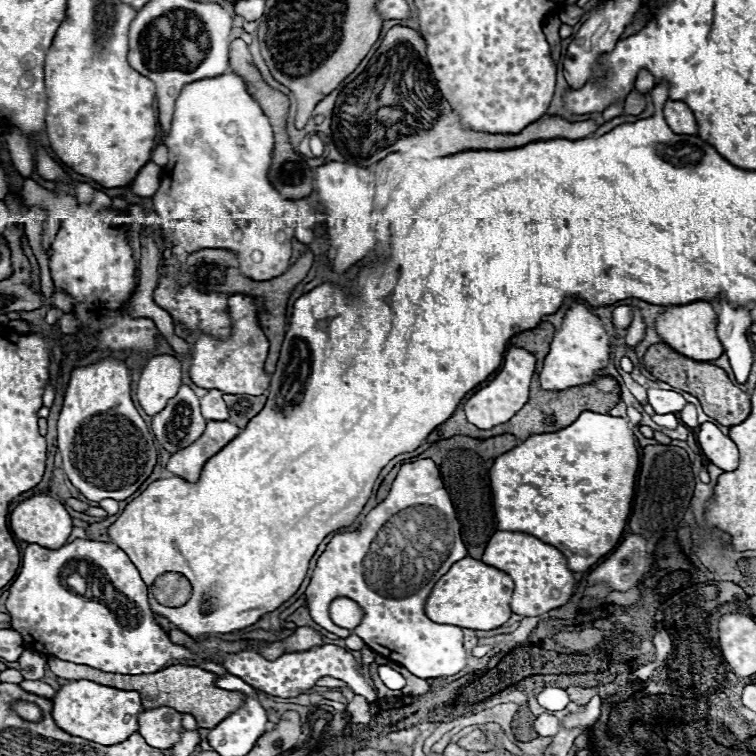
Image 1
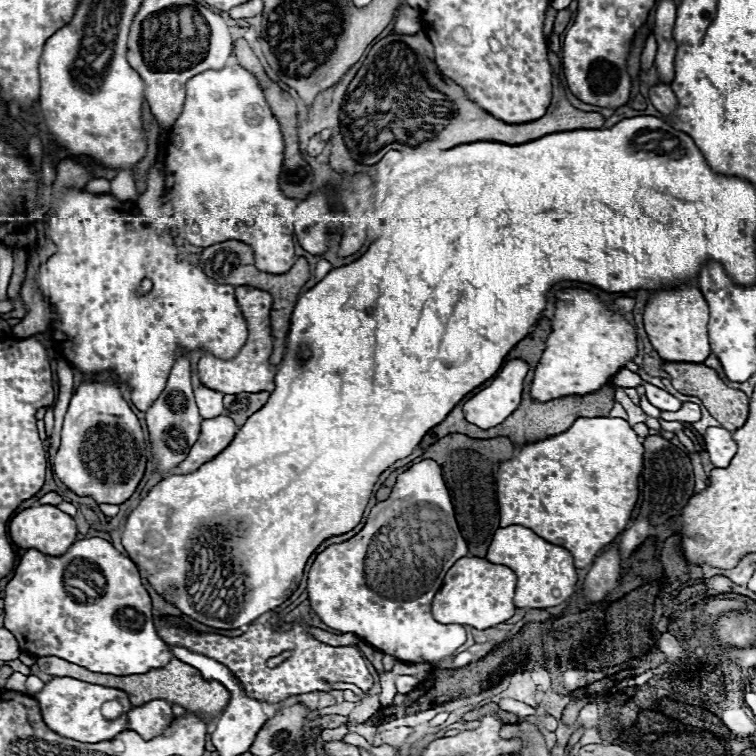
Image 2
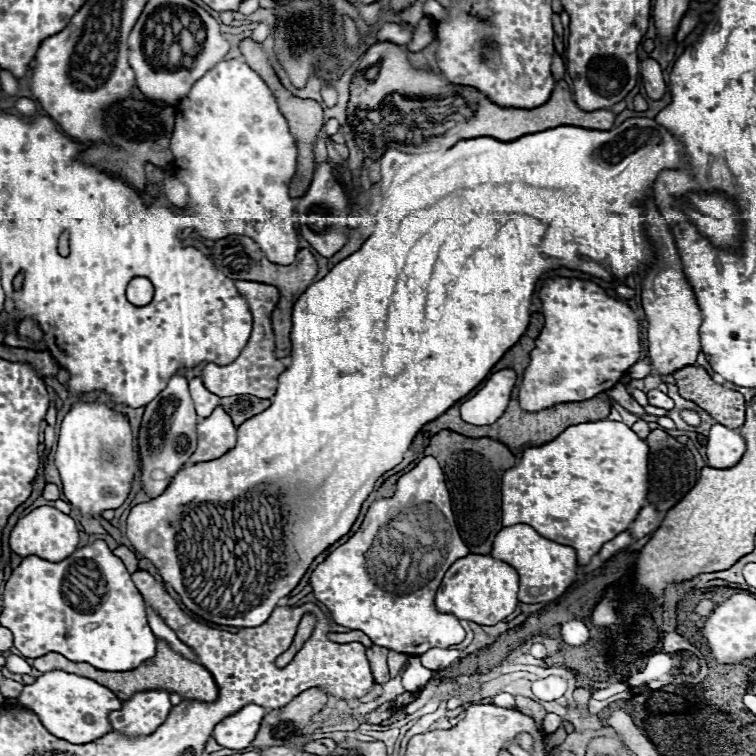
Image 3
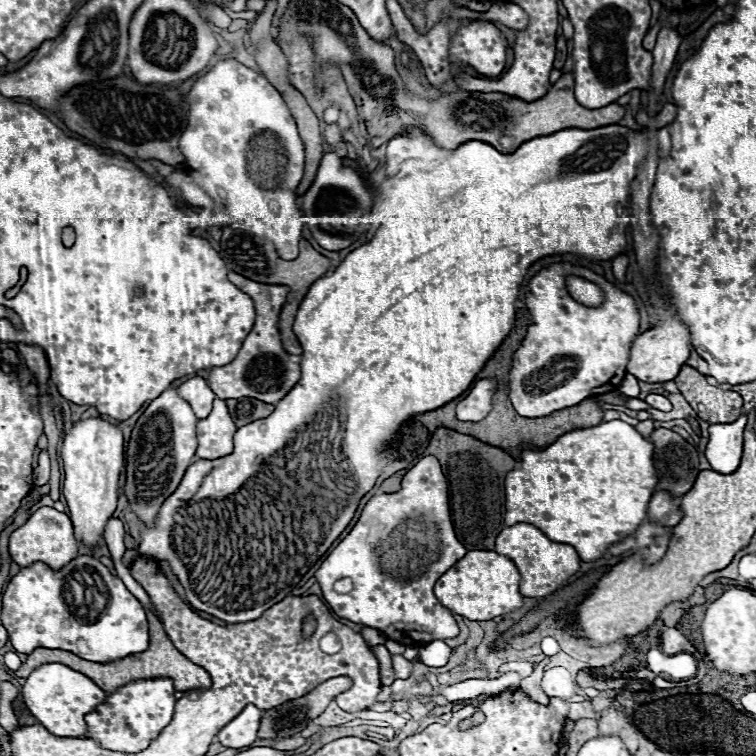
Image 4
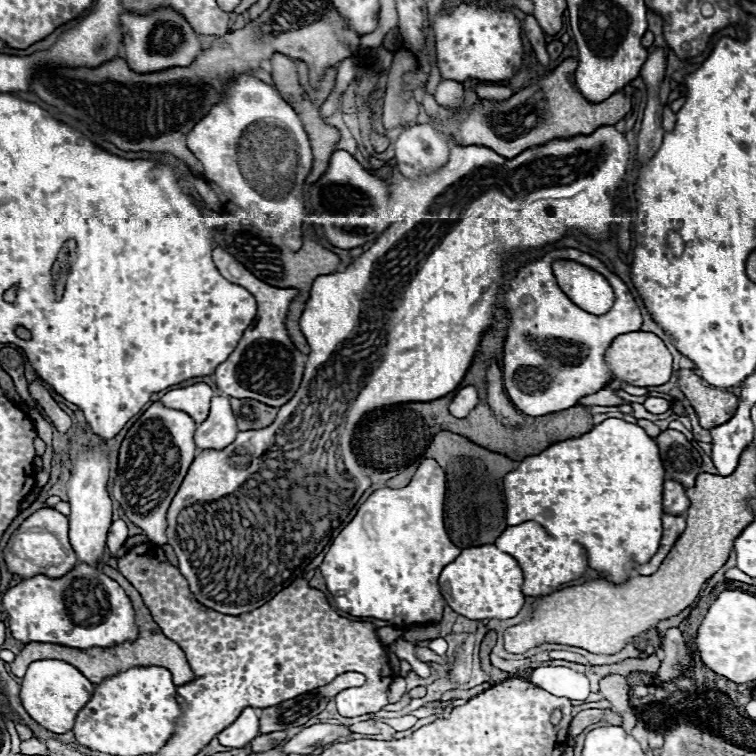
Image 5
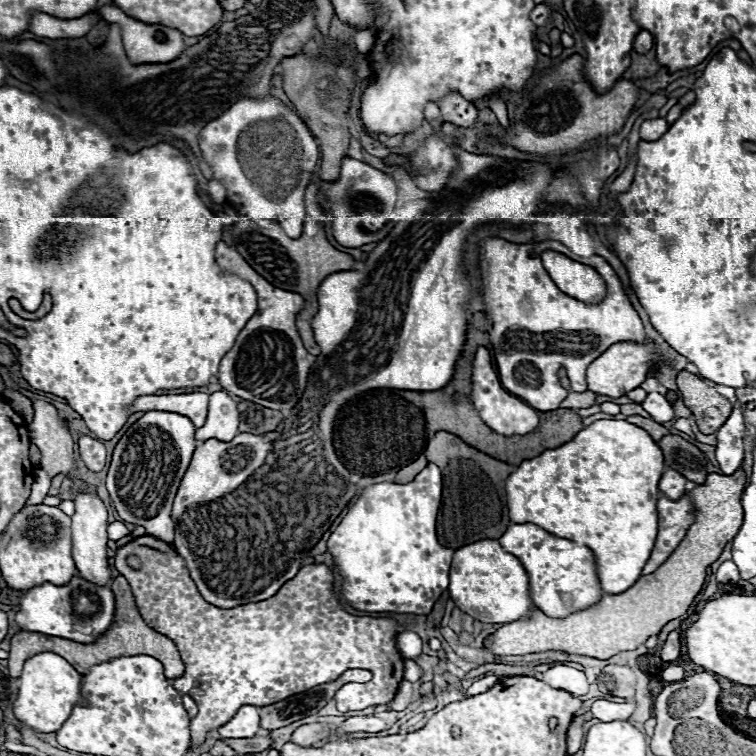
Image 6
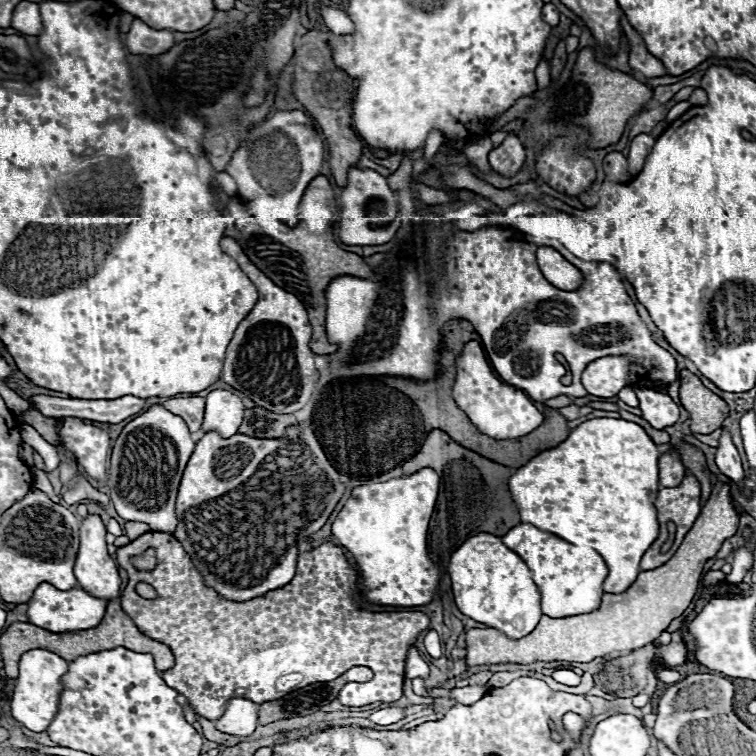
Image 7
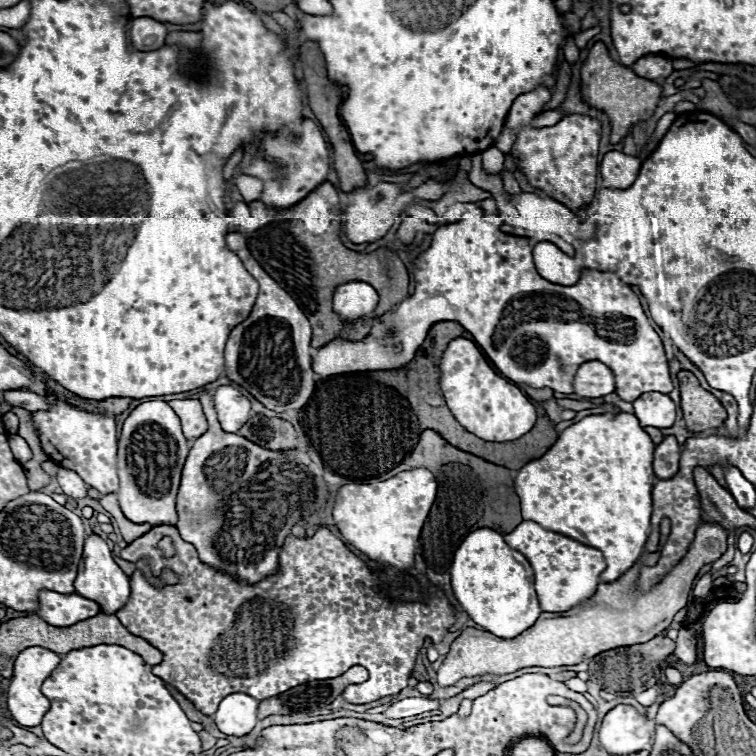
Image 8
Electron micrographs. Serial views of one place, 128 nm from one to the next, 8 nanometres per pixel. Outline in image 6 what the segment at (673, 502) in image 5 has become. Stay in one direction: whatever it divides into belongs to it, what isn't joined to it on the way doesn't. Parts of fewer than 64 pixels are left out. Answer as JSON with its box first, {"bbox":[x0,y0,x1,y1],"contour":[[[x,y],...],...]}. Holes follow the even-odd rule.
{"bbox":[660,470,688,500],"contour":[[[668,470],[660,480],[660,492],[670,500],[678,500],[682,494],[686,494],[686,482],[688,480],[682,478],[676,470]]]}

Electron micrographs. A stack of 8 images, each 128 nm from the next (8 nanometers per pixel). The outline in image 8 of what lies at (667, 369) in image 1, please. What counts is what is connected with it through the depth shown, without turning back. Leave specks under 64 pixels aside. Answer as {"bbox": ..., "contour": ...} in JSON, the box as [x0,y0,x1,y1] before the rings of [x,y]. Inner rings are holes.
{"bbox":[680,370,726,432],"contour":[[[680,370],[680,394],[682,394],[682,412],[686,420],[686,428],[690,432],[704,432],[718,428],[726,420],[726,410],[720,404],[720,400],[704,390],[698,382],[698,378],[688,372]]]}

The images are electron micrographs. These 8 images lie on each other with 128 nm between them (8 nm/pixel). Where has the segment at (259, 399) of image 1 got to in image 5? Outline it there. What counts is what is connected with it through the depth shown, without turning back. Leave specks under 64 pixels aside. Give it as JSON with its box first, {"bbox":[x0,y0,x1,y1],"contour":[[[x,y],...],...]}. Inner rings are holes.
{"bbox":[230,398,278,430],"contour":[[[230,398],[236,422],[240,430],[256,430],[256,428],[264,428],[268,424],[274,422],[278,408],[266,406],[258,400],[250,400],[250,398]]]}

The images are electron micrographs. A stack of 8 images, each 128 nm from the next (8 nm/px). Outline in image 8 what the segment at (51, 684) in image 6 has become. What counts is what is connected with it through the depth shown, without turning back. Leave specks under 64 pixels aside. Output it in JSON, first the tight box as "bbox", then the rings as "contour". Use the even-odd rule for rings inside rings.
{"bbox":[8,646,62,726],"contour":[[[32,646],[26,648],[18,654],[16,664],[14,664],[14,676],[12,676],[12,684],[8,688],[8,710],[14,716],[14,720],[18,720],[22,726],[40,726],[44,714],[50,710],[50,700],[42,694],[42,682],[46,678],[50,678],[50,674],[58,668],[58,662],[62,658],[46,648],[40,646]]]}

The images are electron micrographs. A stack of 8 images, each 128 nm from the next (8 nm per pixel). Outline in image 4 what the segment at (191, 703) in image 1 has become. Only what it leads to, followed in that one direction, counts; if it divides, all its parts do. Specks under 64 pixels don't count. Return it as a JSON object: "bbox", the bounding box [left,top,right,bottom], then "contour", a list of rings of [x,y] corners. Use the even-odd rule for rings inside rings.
{"bbox":[16,614,212,692],"contour":[[[148,614],[148,622],[150,622],[150,646],[146,652],[140,652],[140,654],[132,654],[132,656],[126,656],[118,662],[112,662],[112,664],[98,664],[98,662],[86,662],[70,652],[64,652],[64,650],[44,650],[44,648],[38,648],[34,650],[26,664],[22,666],[22,670],[16,672],[16,676],[22,676],[26,678],[30,674],[30,670],[46,664],[46,662],[60,662],[60,664],[66,664],[70,666],[72,670],[78,670],[82,674],[86,674],[90,680],[94,680],[104,692],[114,692],[118,690],[118,686],[124,686],[126,682],[132,682],[132,680],[138,680],[138,678],[172,678],[174,680],[174,688],[180,690],[180,692],[188,692],[188,690],[208,690],[212,686],[212,680],[210,676],[206,674],[206,670],[202,670],[200,666],[192,664],[184,654],[180,654],[174,644],[170,642],[170,638],[166,636],[164,628],[162,628],[162,622]]]}

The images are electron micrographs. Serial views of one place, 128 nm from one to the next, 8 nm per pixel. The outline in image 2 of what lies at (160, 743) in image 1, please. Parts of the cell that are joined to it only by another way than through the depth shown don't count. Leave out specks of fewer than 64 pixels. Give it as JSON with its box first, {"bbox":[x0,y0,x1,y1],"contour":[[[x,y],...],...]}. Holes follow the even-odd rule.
{"bbox":[128,700,172,740],"contour":[[[150,700],[128,712],[128,728],[146,740],[162,734],[162,730],[166,730],[172,720],[172,706],[166,700]]]}

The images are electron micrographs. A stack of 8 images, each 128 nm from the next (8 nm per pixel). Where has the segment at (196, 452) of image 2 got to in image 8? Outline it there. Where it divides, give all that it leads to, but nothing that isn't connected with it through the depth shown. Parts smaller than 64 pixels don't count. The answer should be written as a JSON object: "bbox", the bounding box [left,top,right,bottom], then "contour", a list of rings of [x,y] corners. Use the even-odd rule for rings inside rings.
{"bbox":[214,386,250,432],"contour":[[[220,386],[214,392],[214,408],[226,432],[238,432],[250,418],[250,400],[232,386]]]}

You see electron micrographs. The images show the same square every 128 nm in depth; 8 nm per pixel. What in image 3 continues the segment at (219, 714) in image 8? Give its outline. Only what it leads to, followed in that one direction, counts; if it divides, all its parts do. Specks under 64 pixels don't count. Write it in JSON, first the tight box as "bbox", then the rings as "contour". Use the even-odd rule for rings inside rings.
{"bbox":[212,704,266,750],"contour":[[[248,704],[238,712],[234,712],[232,716],[224,718],[220,724],[216,724],[212,736],[222,748],[244,750],[254,740],[264,716],[266,716],[266,710],[262,706]]]}

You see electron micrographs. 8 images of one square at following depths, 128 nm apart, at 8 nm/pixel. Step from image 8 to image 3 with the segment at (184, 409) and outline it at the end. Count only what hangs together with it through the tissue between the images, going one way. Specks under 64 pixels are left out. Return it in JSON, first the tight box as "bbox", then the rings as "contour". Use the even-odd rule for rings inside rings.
{"bbox":[190,378,220,418],"contour":[[[200,378],[190,380],[190,394],[192,394],[194,406],[196,406],[196,412],[200,418],[208,418],[212,414],[212,410],[220,404],[220,398],[216,394],[208,392]]]}

